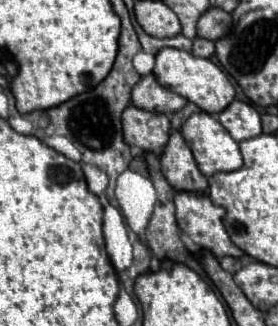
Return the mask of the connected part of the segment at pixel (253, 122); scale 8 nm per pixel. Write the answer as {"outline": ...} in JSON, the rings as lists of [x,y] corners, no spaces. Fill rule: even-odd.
{"outline":[[[235,99],[221,114],[219,122],[225,126],[225,130],[237,140],[247,140],[262,134],[261,118],[256,107],[248,102]]]}

